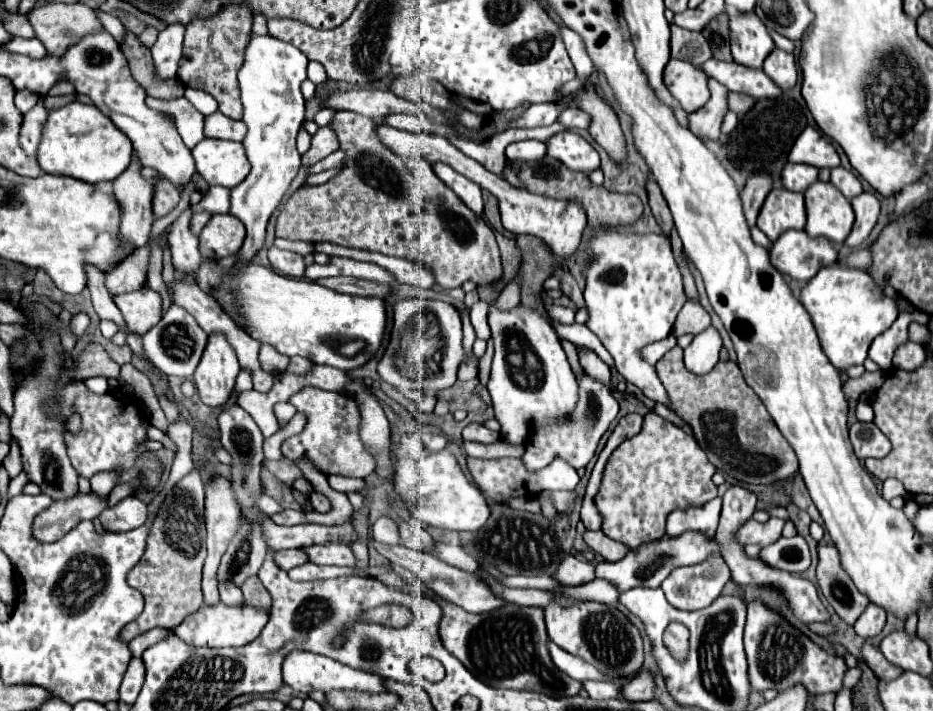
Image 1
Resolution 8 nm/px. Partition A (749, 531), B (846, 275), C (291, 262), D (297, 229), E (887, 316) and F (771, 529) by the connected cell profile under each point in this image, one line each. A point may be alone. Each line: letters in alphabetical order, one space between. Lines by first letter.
A F
B E
C
D

